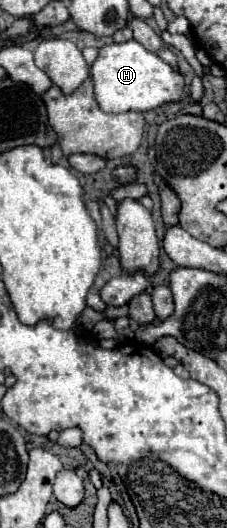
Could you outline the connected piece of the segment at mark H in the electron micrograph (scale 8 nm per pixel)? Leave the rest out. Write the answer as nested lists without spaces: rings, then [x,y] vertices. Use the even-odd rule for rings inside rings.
[[[136,40],[122,44],[106,44],[100,48],[98,58],[90,66],[94,82],[94,98],[102,112],[148,112],[166,102],[180,100],[184,78],[174,72],[158,54],[146,50]]]

